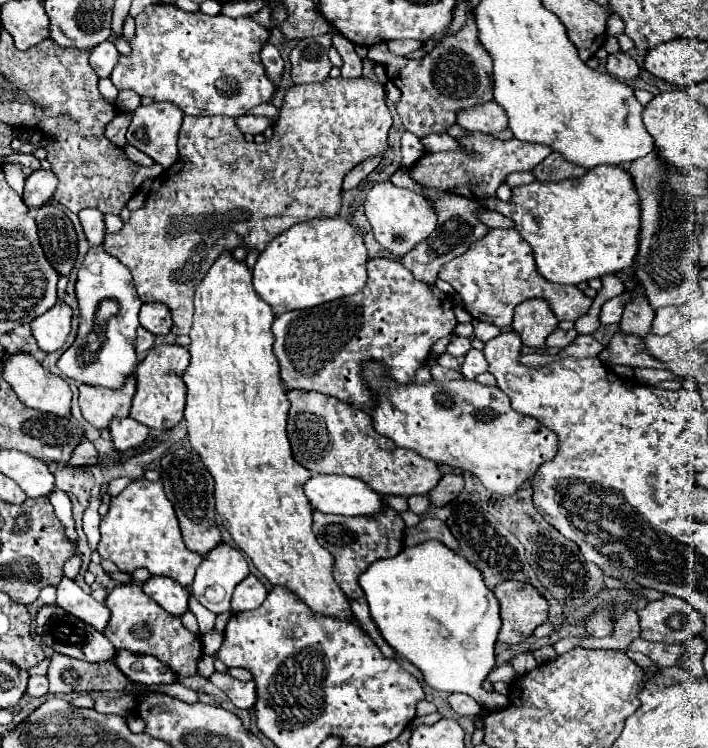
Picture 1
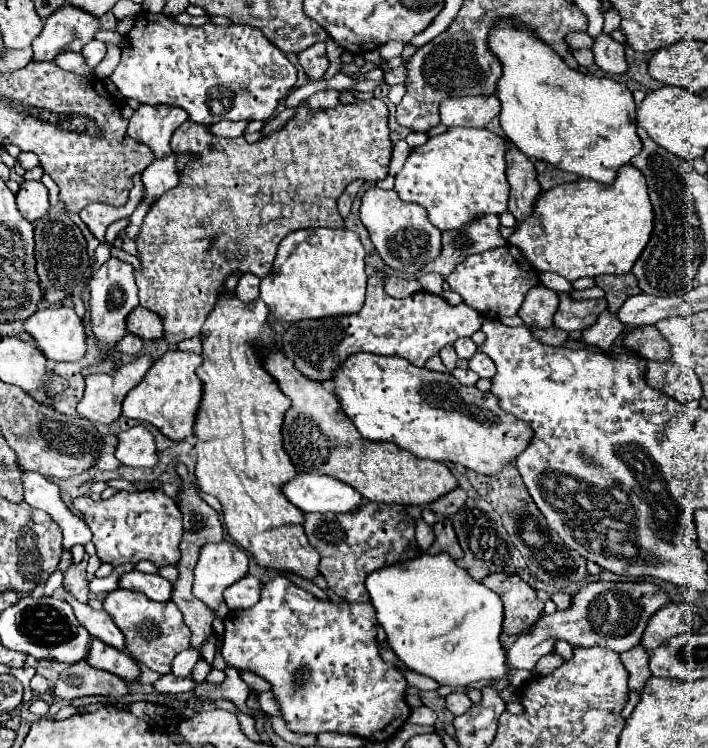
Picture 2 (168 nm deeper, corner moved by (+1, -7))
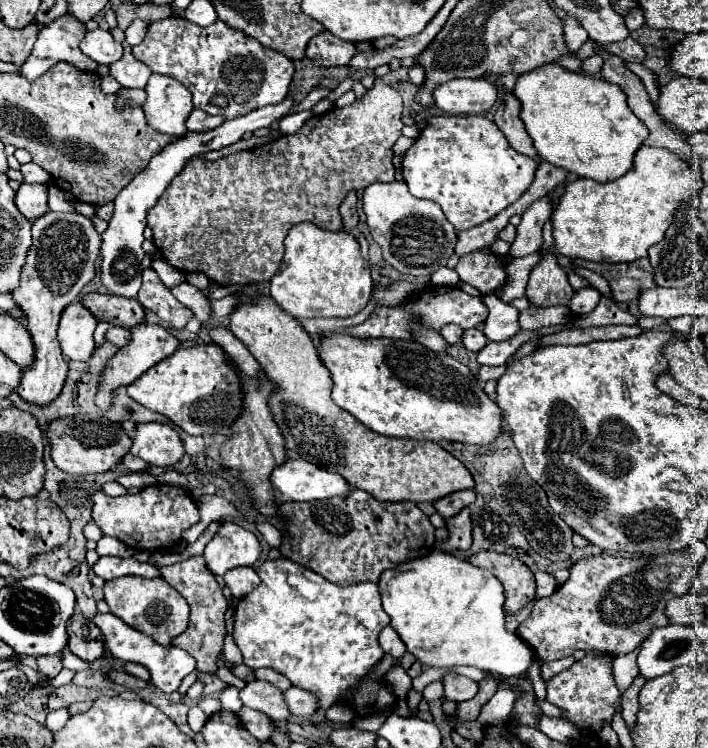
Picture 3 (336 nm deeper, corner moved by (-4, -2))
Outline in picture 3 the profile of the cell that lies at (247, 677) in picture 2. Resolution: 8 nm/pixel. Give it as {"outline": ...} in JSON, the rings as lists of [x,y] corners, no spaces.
{"outline":[[[258,668],[258,670],[254,670],[254,674],[256,674],[258,680],[266,680],[266,682],[274,684],[280,690],[288,690],[292,686],[292,682],[286,676],[282,676],[280,672],[276,672],[272,668]]]}

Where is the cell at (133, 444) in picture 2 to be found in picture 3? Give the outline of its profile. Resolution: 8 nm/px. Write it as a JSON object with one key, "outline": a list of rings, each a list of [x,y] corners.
{"outline":[[[146,422],[146,424],[138,424],[136,428],[138,432],[134,436],[130,452],[146,460],[150,466],[170,468],[178,464],[186,454],[178,432],[170,424]]]}

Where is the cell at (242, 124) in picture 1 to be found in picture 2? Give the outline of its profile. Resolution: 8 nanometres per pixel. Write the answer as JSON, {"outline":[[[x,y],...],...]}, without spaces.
{"outline":[[[219,121],[215,125],[211,125],[211,131],[215,131],[215,135],[223,135],[223,137],[241,137],[247,129],[247,121]]]}

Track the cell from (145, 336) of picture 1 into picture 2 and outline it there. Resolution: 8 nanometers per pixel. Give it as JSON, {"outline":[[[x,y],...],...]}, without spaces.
{"outline":[[[127,335],[119,341],[119,351],[125,355],[125,357],[137,357],[143,349],[143,339],[139,339],[137,335]]]}

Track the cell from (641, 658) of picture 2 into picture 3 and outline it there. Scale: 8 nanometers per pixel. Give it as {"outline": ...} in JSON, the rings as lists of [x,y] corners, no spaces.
{"outline":[[[636,678],[634,684],[622,694],[622,716],[626,720],[626,726],[632,730],[636,726],[636,712],[638,712],[638,692],[644,686],[644,678]]]}

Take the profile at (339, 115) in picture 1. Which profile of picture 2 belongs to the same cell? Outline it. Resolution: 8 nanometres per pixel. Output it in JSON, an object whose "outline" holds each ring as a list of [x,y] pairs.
{"outline":[[[375,97],[373,99],[367,99],[367,101],[357,99],[355,103],[347,103],[347,105],[339,103],[337,107],[319,109],[319,111],[313,111],[307,105],[307,101],[301,101],[299,107],[297,107],[297,111],[295,111],[295,115],[279,131],[271,133],[269,137],[259,139],[257,143],[247,143],[243,137],[237,137],[237,139],[217,137],[217,135],[211,133],[211,127],[209,125],[199,125],[199,123],[193,123],[193,121],[187,119],[173,133],[171,149],[177,155],[191,153],[191,155],[195,155],[195,159],[187,161],[185,167],[181,169],[181,173],[179,173],[179,185],[173,187],[171,191],[167,191],[165,195],[161,195],[155,201],[155,205],[149,209],[149,213],[143,219],[143,225],[139,229],[139,235],[135,239],[137,253],[139,253],[139,261],[141,261],[141,269],[135,271],[135,281],[137,281],[137,287],[139,287],[139,301],[141,301],[141,307],[145,307],[145,309],[149,309],[149,311],[153,311],[157,315],[161,315],[163,325],[165,325],[163,339],[169,341],[169,343],[181,343],[185,339],[191,339],[191,337],[199,335],[199,331],[203,327],[203,319],[211,311],[211,307],[215,303],[215,295],[221,291],[227,275],[231,275],[233,271],[253,273],[257,277],[269,275],[271,265],[273,265],[273,259],[275,259],[275,253],[277,253],[277,245],[281,243],[281,239],[287,233],[297,231],[297,229],[309,229],[309,227],[343,227],[343,217],[337,211],[337,199],[345,191],[345,187],[353,179],[379,181],[379,179],[385,179],[387,177],[387,167],[389,167],[389,159],[391,159],[391,149],[393,149],[393,145],[389,141],[389,123],[387,123],[387,117],[389,117],[387,105],[381,99],[375,99]]]}

